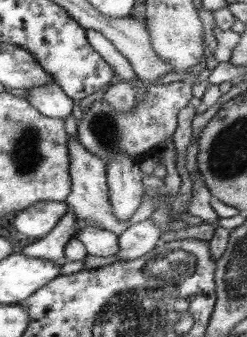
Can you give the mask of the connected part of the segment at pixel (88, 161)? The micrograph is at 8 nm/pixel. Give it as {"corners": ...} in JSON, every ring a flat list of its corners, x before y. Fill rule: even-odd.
{"corners":[[69,136,68,147,70,147,71,194,67,196,65,203,68,205,68,209,75,214,78,222,79,220,95,222,98,228,104,228,120,236,132,224,149,219,152,216,154,206,160,204,160,197,151,198,140,204,130,220,118,222,117,216,113,215,112,205,108,198,106,162,86,150,75,137]]}

